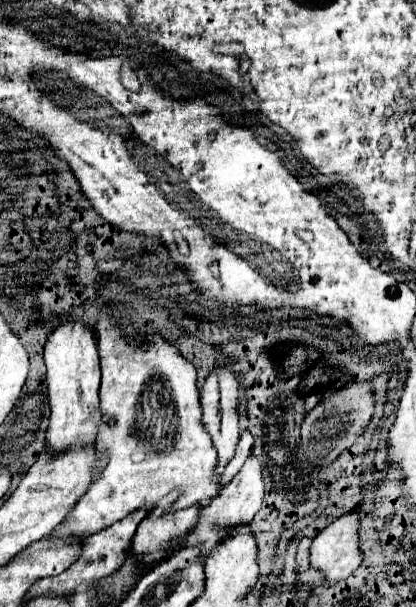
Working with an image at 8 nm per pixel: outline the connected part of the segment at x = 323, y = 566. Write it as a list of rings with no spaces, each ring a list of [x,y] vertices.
[[[350,512],[346,516],[340,516],[338,520],[334,520],[330,526],[326,526],[314,540],[312,540],[312,548],[310,548],[310,564],[314,568],[318,568],[324,576],[326,576],[326,584],[336,584],[346,580],[362,562],[362,550],[358,548],[360,536],[360,514],[358,512]]]

